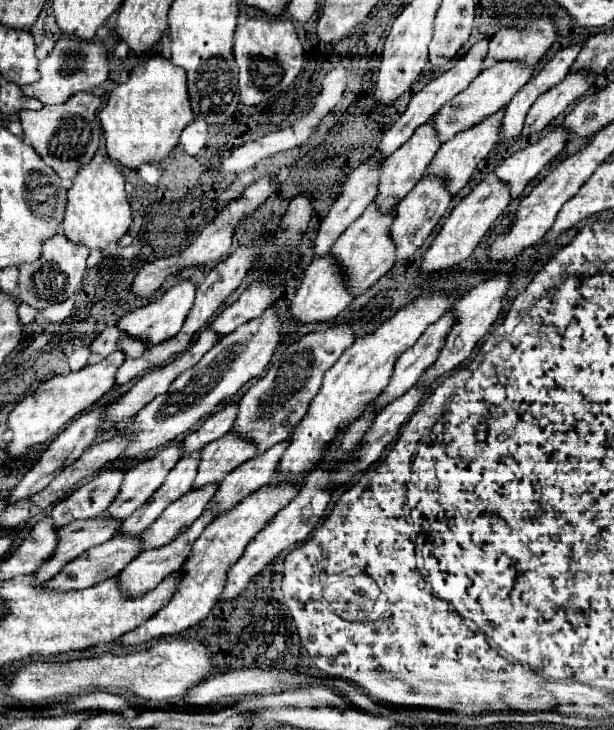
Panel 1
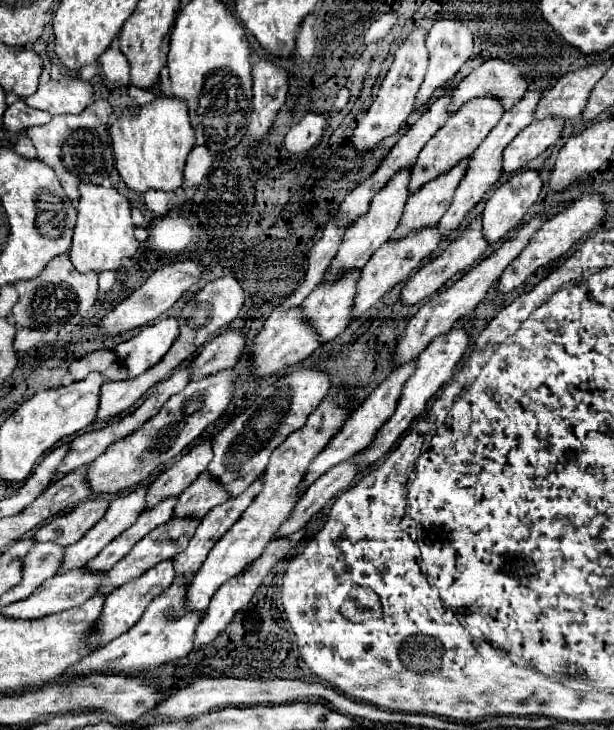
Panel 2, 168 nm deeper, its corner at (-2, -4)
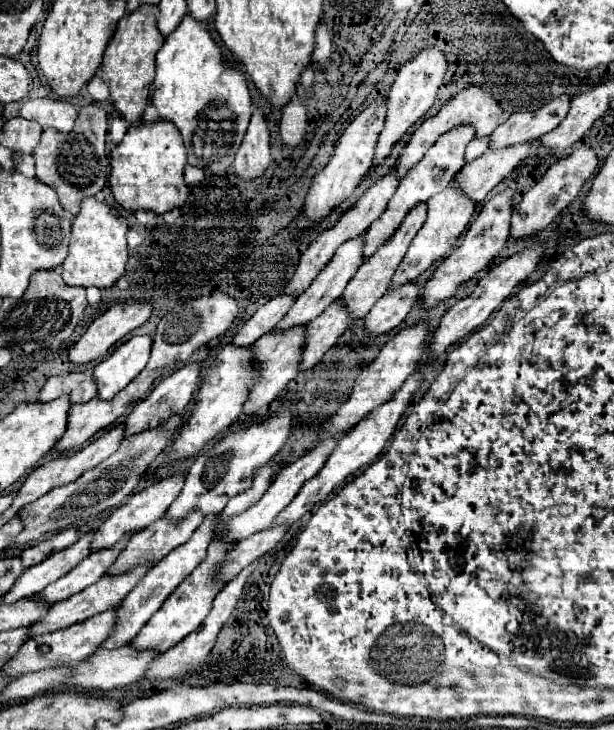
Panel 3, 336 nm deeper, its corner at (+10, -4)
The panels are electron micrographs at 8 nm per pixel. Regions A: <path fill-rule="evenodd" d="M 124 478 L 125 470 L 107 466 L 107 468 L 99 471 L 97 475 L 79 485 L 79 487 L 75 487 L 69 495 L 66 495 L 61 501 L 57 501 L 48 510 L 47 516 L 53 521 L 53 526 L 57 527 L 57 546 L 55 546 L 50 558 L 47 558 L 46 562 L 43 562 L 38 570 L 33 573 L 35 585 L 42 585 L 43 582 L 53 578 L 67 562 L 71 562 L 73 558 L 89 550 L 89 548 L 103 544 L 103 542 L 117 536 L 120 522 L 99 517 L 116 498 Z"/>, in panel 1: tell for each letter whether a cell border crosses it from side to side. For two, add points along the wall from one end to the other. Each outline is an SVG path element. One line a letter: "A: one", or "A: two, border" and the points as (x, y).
A: two, border (98, 517), (70, 521), (57, 529)

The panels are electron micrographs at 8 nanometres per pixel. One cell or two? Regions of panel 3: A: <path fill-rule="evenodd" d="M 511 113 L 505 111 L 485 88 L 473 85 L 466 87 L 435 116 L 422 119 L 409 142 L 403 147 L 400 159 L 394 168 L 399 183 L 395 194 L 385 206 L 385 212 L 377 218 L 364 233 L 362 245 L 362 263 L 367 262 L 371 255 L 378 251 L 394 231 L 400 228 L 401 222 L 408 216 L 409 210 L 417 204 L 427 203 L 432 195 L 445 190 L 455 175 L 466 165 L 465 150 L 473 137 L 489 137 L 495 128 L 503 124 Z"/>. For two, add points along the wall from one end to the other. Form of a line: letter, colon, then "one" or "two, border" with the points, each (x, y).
A: two, border (475, 136), (472, 129), (466, 124), (458, 125), (442, 133), (399, 183)

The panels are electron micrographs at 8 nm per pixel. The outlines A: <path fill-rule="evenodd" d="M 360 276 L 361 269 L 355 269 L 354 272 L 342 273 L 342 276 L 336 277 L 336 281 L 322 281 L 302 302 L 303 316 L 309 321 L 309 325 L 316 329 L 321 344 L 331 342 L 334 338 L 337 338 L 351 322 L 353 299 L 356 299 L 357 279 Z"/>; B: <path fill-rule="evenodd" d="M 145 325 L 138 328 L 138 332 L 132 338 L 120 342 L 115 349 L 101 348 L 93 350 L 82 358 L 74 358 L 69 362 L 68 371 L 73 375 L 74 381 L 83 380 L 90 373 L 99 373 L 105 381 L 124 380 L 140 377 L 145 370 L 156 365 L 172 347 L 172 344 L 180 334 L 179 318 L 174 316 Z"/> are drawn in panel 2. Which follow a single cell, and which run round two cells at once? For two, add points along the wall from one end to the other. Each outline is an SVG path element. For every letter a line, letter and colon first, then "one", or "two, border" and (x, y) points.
A: one
B: two, border (115, 348), (116, 356), (128, 370), (127, 377)

